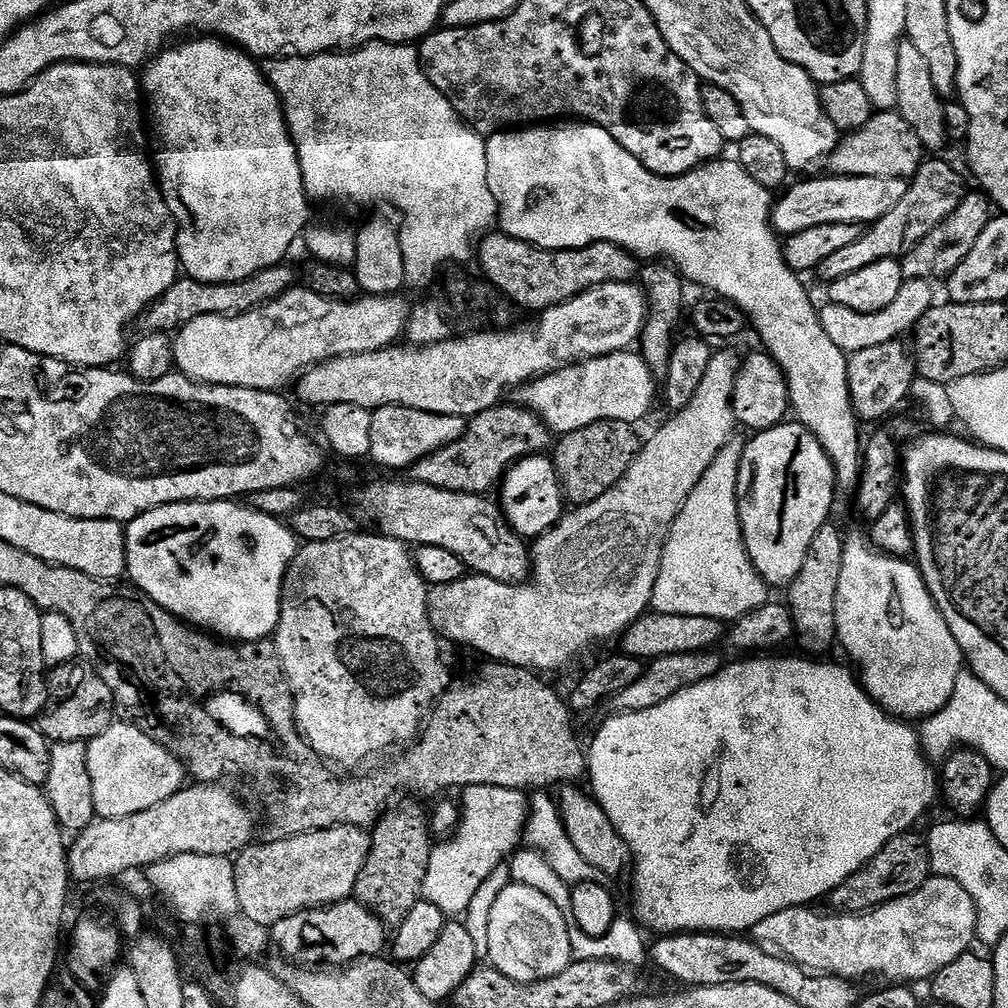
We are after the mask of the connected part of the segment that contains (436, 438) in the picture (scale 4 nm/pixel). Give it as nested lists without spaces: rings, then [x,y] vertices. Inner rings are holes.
[[[393,404],[375,409],[372,412],[372,425],[370,426],[371,459],[376,459],[384,468],[407,470],[414,462],[457,440],[464,433],[465,423],[465,417],[462,416],[430,414]]]

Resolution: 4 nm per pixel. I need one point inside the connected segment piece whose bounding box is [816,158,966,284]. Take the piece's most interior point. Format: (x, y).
(936, 190)

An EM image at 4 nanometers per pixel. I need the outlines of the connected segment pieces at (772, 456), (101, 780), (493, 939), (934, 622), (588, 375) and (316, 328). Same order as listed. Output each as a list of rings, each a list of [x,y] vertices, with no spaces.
[[[785,422],[765,432],[757,432],[751,438],[752,441],[744,444],[736,491],[744,545],[765,584],[787,586],[802,568],[814,534],[818,534],[823,524],[829,523],[832,495],[838,492],[836,469],[815,434],[799,422]]]
[[[114,722],[87,741],[88,769],[94,786],[94,806],[99,819],[126,818],[166,802],[186,784],[186,769],[172,752],[151,740],[138,726]]]
[[[511,882],[505,884],[505,888],[493,898],[492,908],[487,909],[487,963],[506,974],[506,978],[514,978],[514,982],[523,984],[562,974],[574,959],[568,930],[569,917],[564,916],[562,910],[542,894],[542,890]]]
[[[849,535],[844,541],[842,578],[838,578],[836,595],[836,634],[839,647],[848,651],[858,669],[858,679],[869,698],[888,715],[905,722],[919,722],[942,710],[954,694],[954,682],[966,668],[964,652],[950,634],[950,626],[946,626],[946,618],[942,618],[919,568],[907,559],[876,551],[865,537]]]
[[[625,350],[590,356],[547,372],[545,376],[537,376],[515,389],[514,400],[556,434],[582,430],[600,420],[624,420],[635,425],[658,400],[658,380],[639,351]]]
[[[293,286],[287,292],[283,292],[277,300],[271,300],[268,304],[261,304],[249,312],[243,312],[241,316],[203,316],[194,318],[194,322],[184,325],[174,336],[174,347],[176,349],[175,367],[179,375],[189,376],[192,380],[197,380],[199,384],[221,384],[222,386],[238,386],[239,388],[253,388],[263,392],[283,389],[283,384],[295,381],[298,374],[312,367],[314,364],[320,364],[323,360],[333,360],[339,356],[353,356],[363,352],[377,352],[383,348],[391,348],[397,343],[396,340],[405,335],[408,327],[408,317],[410,315],[410,304],[403,300],[403,295],[395,296],[370,296],[361,295],[355,299],[332,299],[324,297],[322,294],[314,293],[307,286]]]

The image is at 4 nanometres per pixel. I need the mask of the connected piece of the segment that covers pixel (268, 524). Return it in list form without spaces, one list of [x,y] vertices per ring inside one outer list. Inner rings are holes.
[[[202,500],[186,504],[164,504],[160,508],[155,508],[138,518],[127,521],[124,541],[126,542],[126,558],[128,559],[127,579],[132,579],[133,581],[129,581],[139,591],[150,597],[154,602],[158,602],[158,606],[162,606],[170,614],[178,617],[179,620],[228,642],[267,640],[275,633],[280,617],[280,591],[284,585],[284,575],[288,572],[288,564],[296,556],[298,547],[298,541],[293,536],[291,527],[283,519],[267,516],[258,510],[245,506],[243,503],[233,502],[232,500]]]

